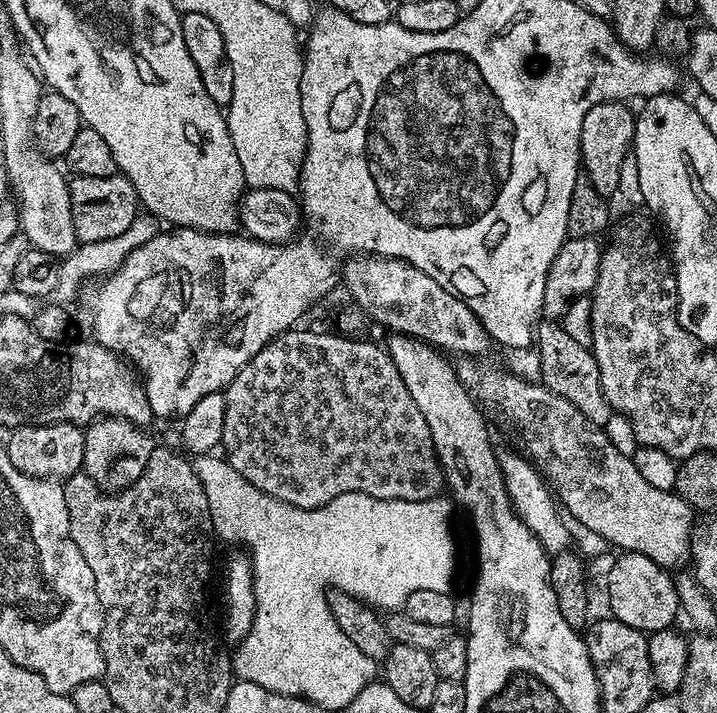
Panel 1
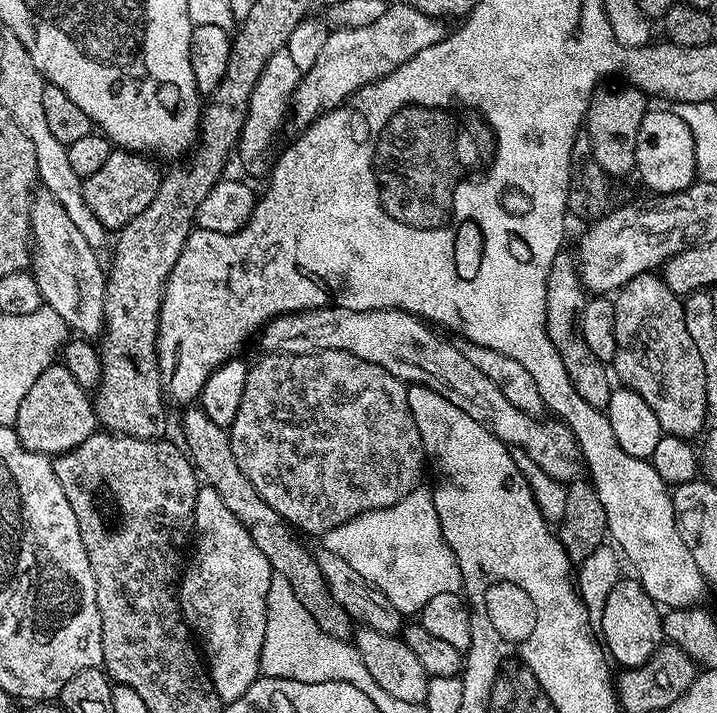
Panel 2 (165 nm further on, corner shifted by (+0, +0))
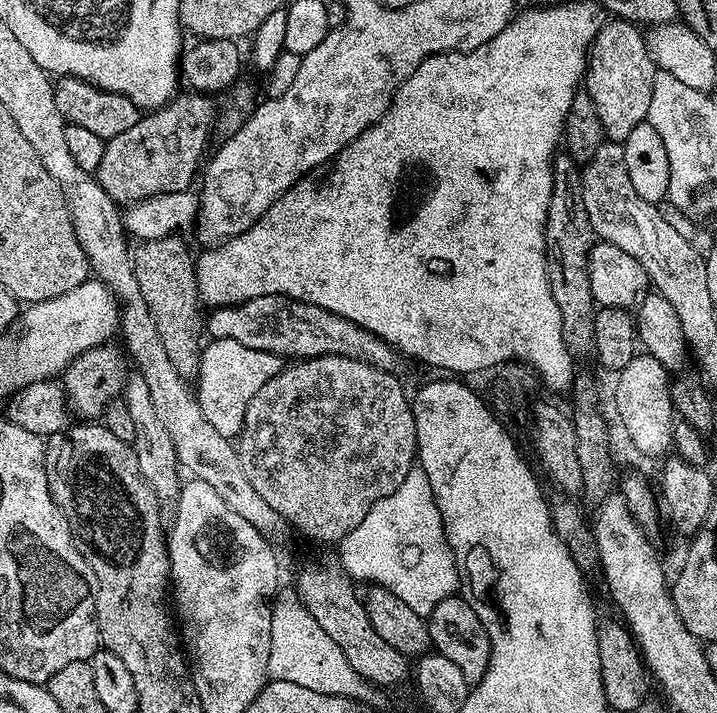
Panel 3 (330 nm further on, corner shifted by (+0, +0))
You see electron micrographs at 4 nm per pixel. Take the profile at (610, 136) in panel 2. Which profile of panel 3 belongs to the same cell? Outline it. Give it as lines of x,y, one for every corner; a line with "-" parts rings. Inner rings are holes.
609,19
601,24
588,49
586,91
602,118
605,137
612,142
623,142
634,131
634,126
645,123
650,110
650,94
658,83
658,69
648,52
645,33
631,20

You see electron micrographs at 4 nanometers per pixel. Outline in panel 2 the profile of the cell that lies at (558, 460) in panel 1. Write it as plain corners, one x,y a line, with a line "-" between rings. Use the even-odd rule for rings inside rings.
329,306
327,308
308,308
304,312
287,312
275,316
268,321
258,333
260,352
271,354
285,352
286,354
306,354
322,350
342,350
354,354
358,358
366,358
366,362
374,362
382,366
382,370
393,372
399,380
408,384
421,384
454,402
474,422
486,426
503,444
513,449
525,452
534,458
550,475
561,481
575,481
582,472
582,457
580,448
572,431
563,421
555,418
537,418
518,410
478,370
478,366
470,363
470,358
460,352
455,343
443,340
439,331
433,330
421,317
400,308
375,308
374,310
346,310

